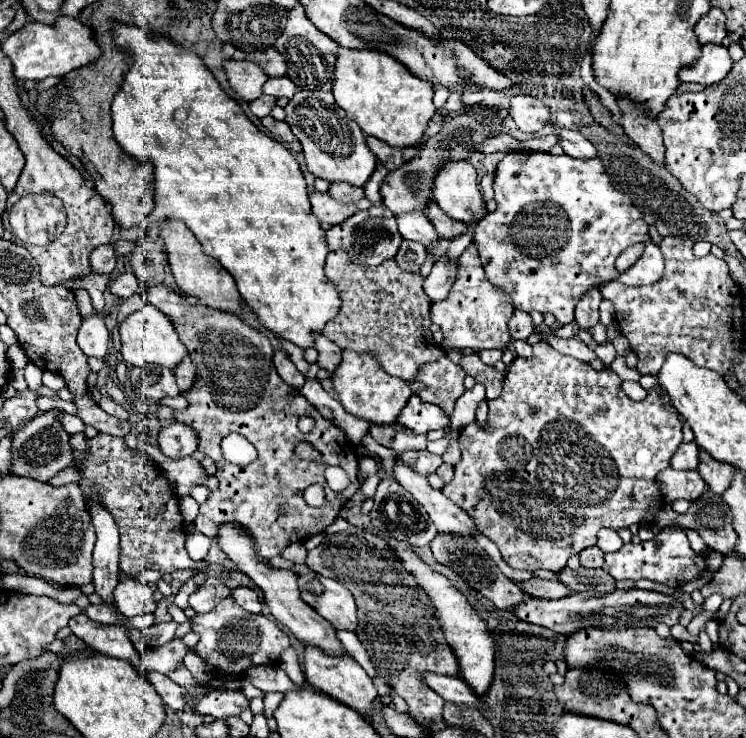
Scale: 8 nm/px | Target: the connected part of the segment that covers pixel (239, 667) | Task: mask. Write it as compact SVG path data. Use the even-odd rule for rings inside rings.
M232 597L224 599L222 603L218 603L214 607L214 611L204 613L204 615L194 615L192 617L192 631L198 633L200 641L196 645L196 655L202 657L210 667L214 667L218 673L224 673L228 677L240 677L244 671L248 671L250 667L258 667L258 665L276 665L280 653L290 645L288 643L288 635L276 625L276 621L264 617L264 615L252 615L246 613Z

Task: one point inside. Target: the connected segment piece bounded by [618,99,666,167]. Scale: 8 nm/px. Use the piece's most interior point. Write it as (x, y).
(644, 132)

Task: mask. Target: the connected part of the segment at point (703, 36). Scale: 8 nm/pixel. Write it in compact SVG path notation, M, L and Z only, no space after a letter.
M712 7L702 19L700 23L696 25L696 35L698 35L698 41L700 45L706 45L706 43L716 43L720 45L722 39L728 35L726 31L726 17L720 13L720 9Z

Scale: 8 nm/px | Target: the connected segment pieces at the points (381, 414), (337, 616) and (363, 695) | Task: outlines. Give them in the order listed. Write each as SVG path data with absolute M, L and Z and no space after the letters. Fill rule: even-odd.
M346 349L342 353L342 363L332 377L332 383L340 397L340 403L344 405L344 409L348 413L352 413L360 419L366 419L374 425L394 423L412 395L410 385L404 379L392 377L386 371L382 371L372 353L356 353L352 349Z
M308 571L306 575L298 577L298 589L304 603L308 603L316 613L328 619L334 629L356 629L356 603L352 593L344 585Z
M306 647L304 649L304 677L306 677L306 683L314 685L316 689L328 693L332 699L358 711L362 717L366 717L366 721L370 721L370 717L376 713L374 699L378 697L378 693L374 689L374 683L352 657L330 657L318 651L316 647Z

